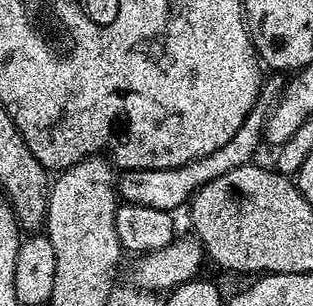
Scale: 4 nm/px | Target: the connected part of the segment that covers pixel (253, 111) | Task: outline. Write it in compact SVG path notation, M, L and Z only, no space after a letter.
M268 79L261 89L261 99L255 103L249 110L249 114L245 118L245 122L241 122L241 126L237 130L237 134L233 134L233 138L229 142L225 142L225 146L221 146L221 150L213 150L213 154L202 156L199 160L194 160L188 164L182 164L176 168L133 168L124 171L117 180L117 192L126 203L136 204L137 206L153 206L153 210L165 210L174 213L175 208L179 208L188 203L195 191L201 186L205 186L209 182L213 182L213 178L217 178L221 174L229 174L229 170L233 170L242 164L250 164L256 159L255 151L259 148L259 140L264 139L265 125L269 115L269 106L274 105L281 95L281 84L275 80Z

